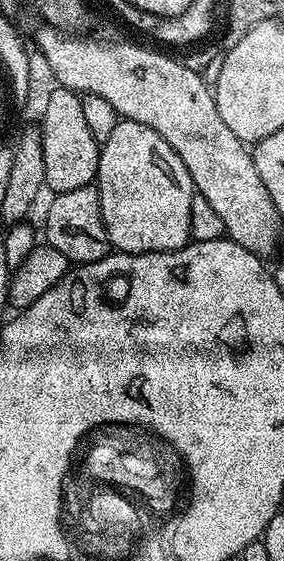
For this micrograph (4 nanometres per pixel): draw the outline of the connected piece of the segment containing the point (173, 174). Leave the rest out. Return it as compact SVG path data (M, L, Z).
M119 119L116 130L107 140L101 141L98 153L98 175L96 187L100 194L100 210L104 218L104 226L108 230L111 245L120 252L174 252L178 248L191 243L190 219L192 218L192 202L196 189L184 162L148 126L140 122Z

